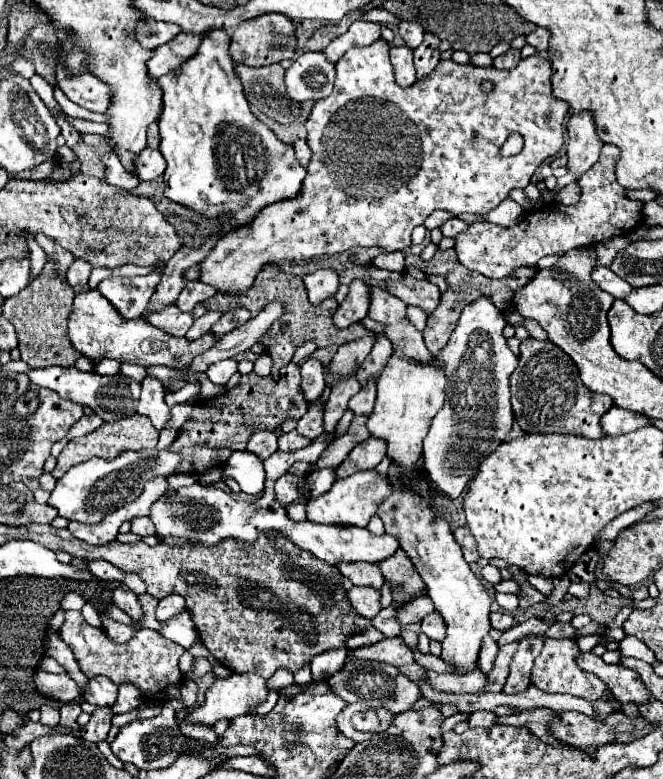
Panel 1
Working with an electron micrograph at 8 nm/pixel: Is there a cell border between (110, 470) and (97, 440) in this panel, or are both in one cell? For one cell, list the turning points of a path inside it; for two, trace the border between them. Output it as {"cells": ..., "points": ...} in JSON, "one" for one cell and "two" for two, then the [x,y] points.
{"cells":"two","points":[[57,480],[70,467],[94,457],[113,461],[125,452],[141,453]]}

